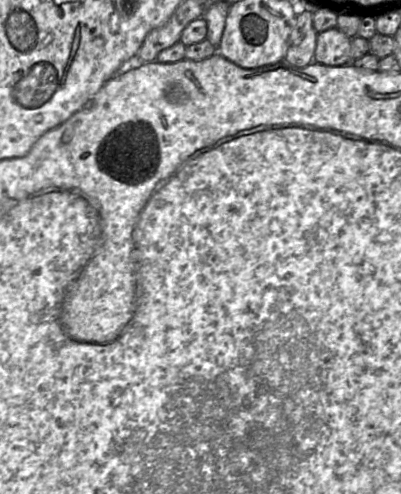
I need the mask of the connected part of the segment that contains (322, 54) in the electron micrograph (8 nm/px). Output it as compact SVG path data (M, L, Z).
M337 27L318 33L314 62L329 66L352 64L351 38Z

